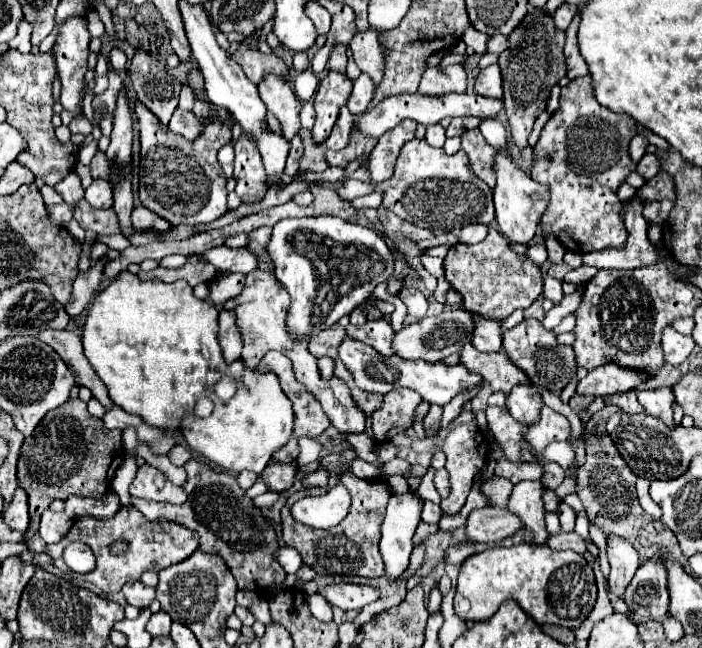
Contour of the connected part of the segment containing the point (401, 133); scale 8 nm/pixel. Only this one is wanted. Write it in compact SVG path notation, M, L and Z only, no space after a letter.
M405 119L385 135L381 135L379 143L371 151L367 169L371 171L371 183L381 183L393 175L393 165L395 159L401 151L401 147L415 137L415 127L417 123Z

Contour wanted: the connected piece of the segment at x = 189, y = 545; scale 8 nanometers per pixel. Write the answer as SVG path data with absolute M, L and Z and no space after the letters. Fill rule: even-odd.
M121 509L113 519L109 521L101 521L95 517L81 517L73 523L73 527L69 529L69 533L65 535L65 539L61 539L59 543L47 545L45 551L53 557L55 567L59 567L61 571L71 571L65 561L63 561L63 549L73 543L73 541L81 541L85 545L89 545L95 553L95 569L85 573L85 575L77 575L77 579L93 583L95 587L99 587L103 593L109 591L121 591L121 587L127 581L137 581L145 571L161 571L173 563L185 561L189 555L195 553L195 549L199 547L199 539L197 535L177 523L169 523L169 521L147 521L145 515L141 515L141 511L133 509ZM115 541L127 541L127 551L123 551L121 555L113 555L111 553L111 545Z

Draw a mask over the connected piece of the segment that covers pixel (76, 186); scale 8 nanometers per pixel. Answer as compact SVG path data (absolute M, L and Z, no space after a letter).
M69 173L65 175L65 179L61 179L57 185L55 185L55 191L65 199L65 203L73 209L75 203L83 197L83 187L81 187L81 181L77 177L77 173Z

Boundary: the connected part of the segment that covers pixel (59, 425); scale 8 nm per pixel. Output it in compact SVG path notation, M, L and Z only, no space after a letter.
M79 397L69 399L61 407L49 411L33 435L25 437L19 455L17 479L19 487L23 487L29 495L31 517L31 525L23 541L29 541L37 533L41 513L53 499L67 499L71 495L101 499L109 489L107 483L123 463L123 457L125 451L121 443L121 431L107 429L103 421L89 415L87 403Z

